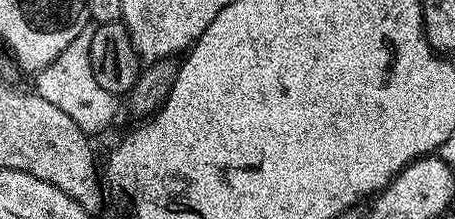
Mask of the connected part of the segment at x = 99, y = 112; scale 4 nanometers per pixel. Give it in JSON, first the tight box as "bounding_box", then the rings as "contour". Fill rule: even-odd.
{"bounding_box":[33,28,117,135],"contour":[[[94,28],[83,29],[81,35],[77,35],[77,39],[73,39],[73,43],[69,43],[69,47],[65,47],[65,51],[61,51],[61,55],[57,55],[53,63],[49,63],[49,67],[38,73],[33,85],[34,92],[38,93],[41,99],[46,99],[47,102],[53,103],[53,107],[65,111],[65,115],[69,115],[69,119],[73,119],[73,123],[77,123],[77,127],[81,127],[88,135],[94,135],[98,129],[114,119],[117,101],[116,94],[105,91],[105,87],[97,83],[97,75],[93,75],[89,51],[94,34]]]}

